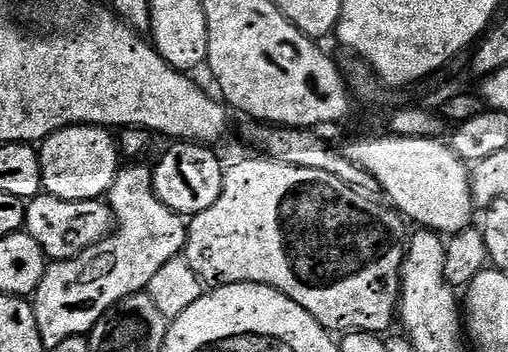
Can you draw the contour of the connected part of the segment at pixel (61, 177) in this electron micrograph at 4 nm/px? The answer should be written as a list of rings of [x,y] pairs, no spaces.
[[[69,125],[56,131],[41,142],[38,158],[43,190],[51,197],[69,201],[97,201],[105,198],[120,168],[120,150],[115,134],[100,125]]]

